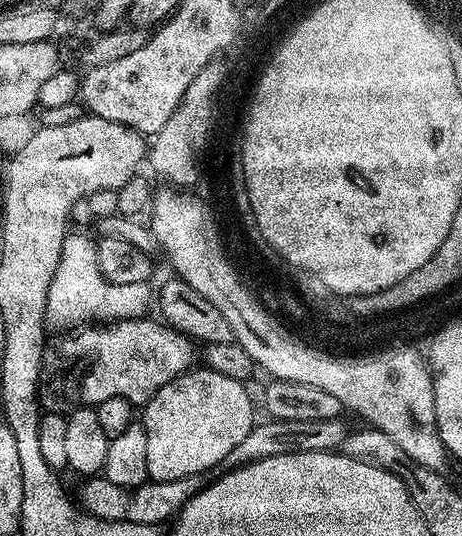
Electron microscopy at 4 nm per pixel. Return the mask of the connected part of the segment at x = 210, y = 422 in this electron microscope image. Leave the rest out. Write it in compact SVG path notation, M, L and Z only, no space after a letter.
M207 369L190 370L162 385L142 407L149 480L178 481L218 465L254 425L248 389L234 377L222 377L222 373Z

